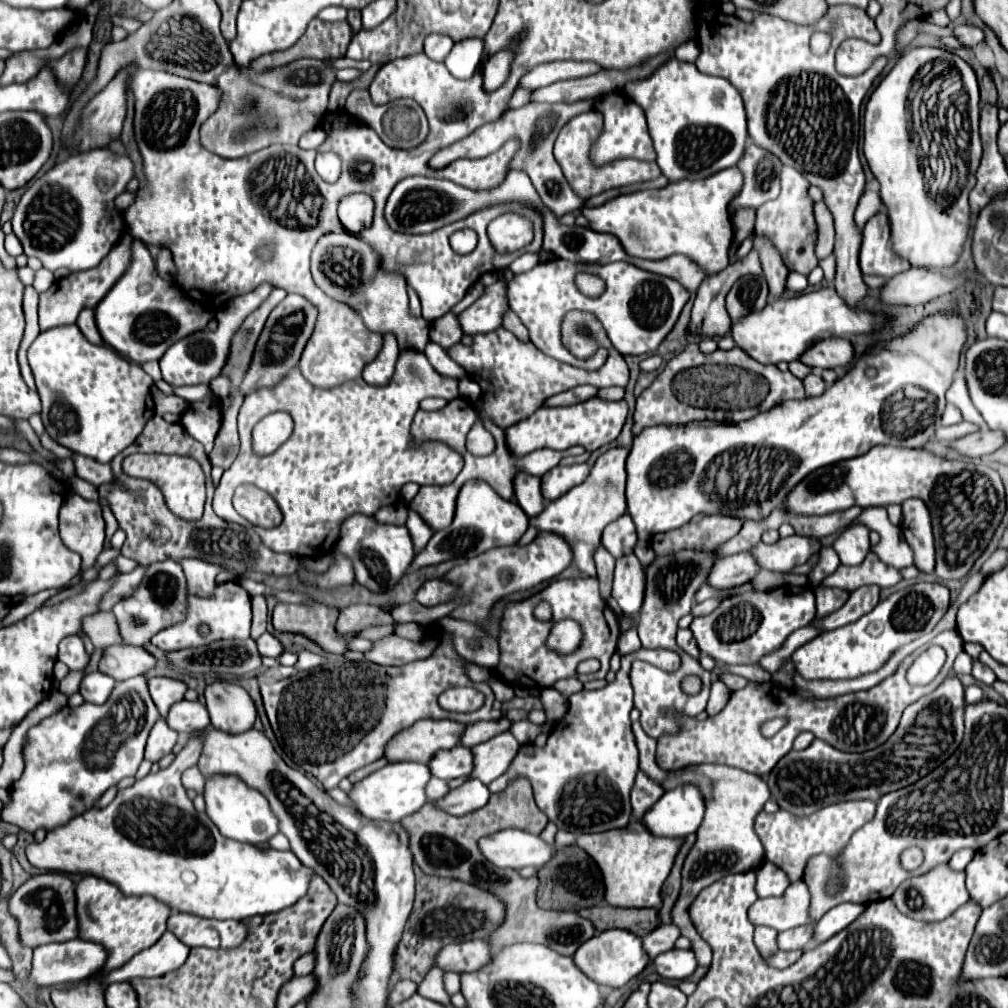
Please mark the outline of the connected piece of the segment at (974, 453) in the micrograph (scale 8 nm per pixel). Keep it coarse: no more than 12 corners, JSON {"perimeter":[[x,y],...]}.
{"perimeter":[[980,430],[954,440],[950,448],[980,458],[996,452],[1002,432]]}

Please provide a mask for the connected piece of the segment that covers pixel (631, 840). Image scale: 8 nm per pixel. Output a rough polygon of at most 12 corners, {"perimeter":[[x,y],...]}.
{"perimeter":[[640,820],[582,834],[606,902],[660,908],[682,838]]}

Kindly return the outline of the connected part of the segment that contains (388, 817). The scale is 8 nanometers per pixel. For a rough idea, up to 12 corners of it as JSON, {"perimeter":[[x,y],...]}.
{"perimeter":[[392,762],[354,784],[370,820],[400,822],[426,802],[430,766]]}

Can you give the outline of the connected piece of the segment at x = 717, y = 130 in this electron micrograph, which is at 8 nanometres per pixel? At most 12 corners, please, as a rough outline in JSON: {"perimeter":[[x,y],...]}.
{"perimeter":[[674,56],[624,86],[662,174],[736,166],[746,110],[724,78]]}

